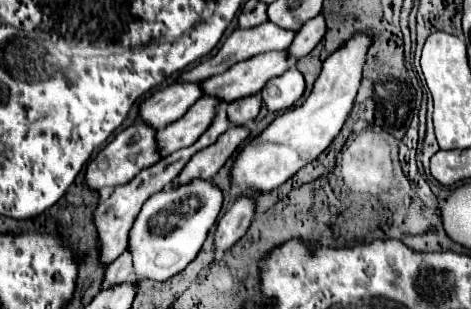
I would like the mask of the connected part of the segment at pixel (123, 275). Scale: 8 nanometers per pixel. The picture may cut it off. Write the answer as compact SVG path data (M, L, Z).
M123 252L123 256L119 256L115 262L111 262L105 268L105 276L103 276L103 288L111 288L115 284L123 284L127 282L131 274L131 256L127 252Z

